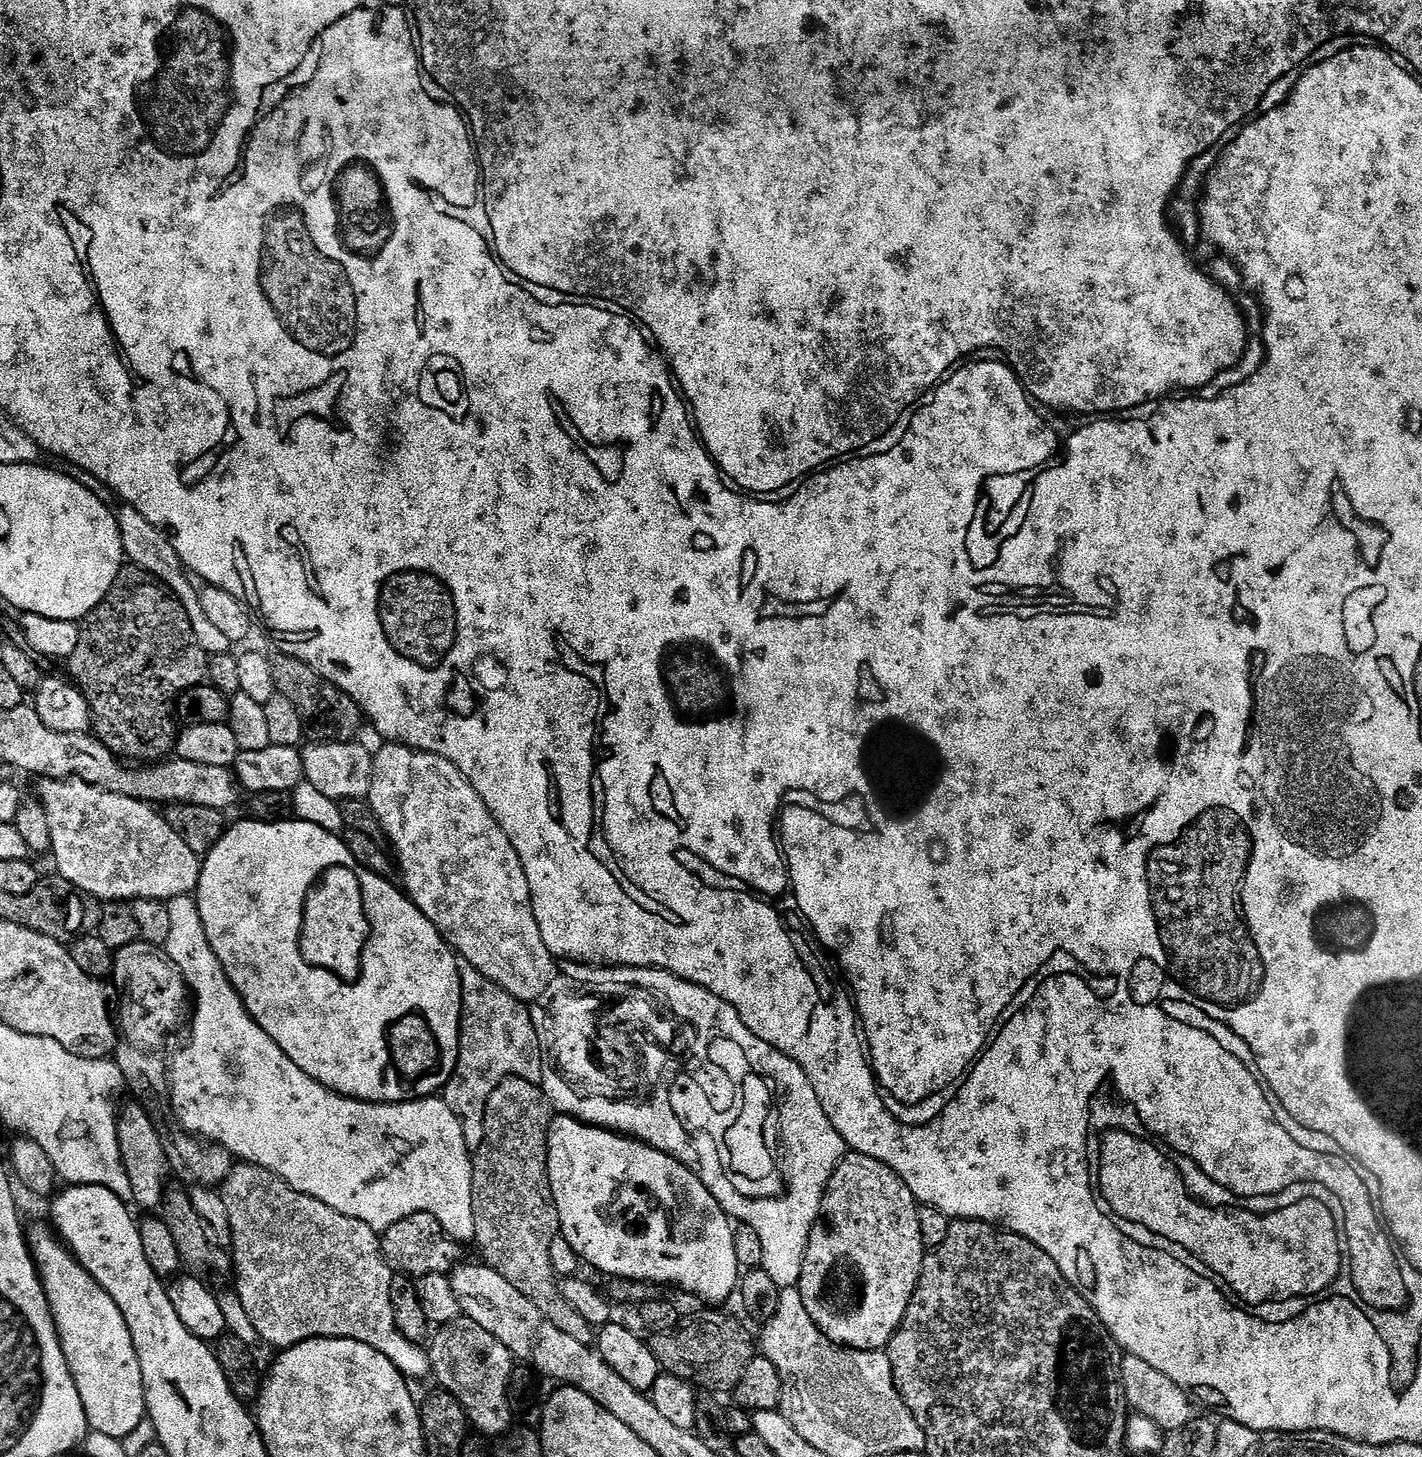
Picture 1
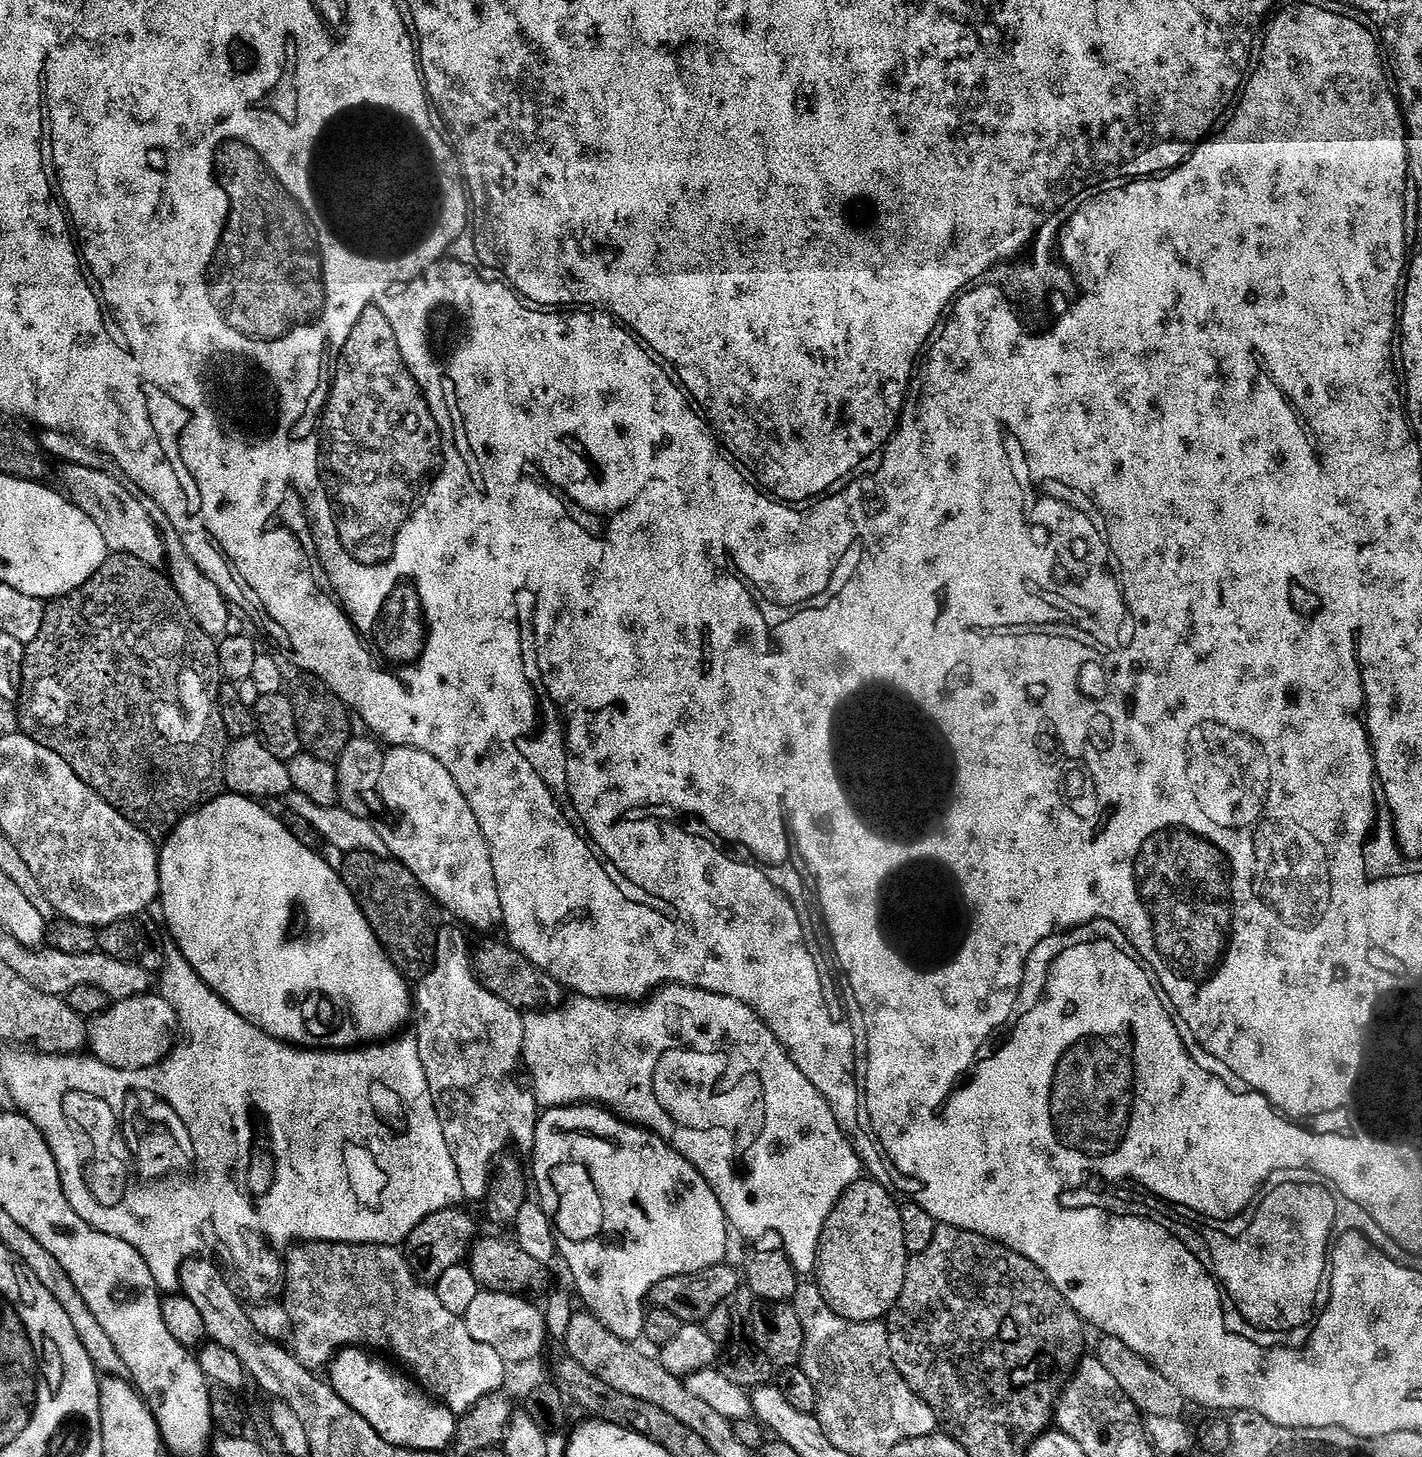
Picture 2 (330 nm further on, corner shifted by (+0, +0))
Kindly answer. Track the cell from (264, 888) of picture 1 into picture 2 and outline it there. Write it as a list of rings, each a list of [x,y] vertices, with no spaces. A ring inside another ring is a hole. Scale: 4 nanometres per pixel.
[[[225,794],[209,804],[203,804],[195,812],[189,812],[171,832],[168,833],[159,849],[160,854],[160,894],[158,902],[164,911],[162,920],[166,925],[167,935],[171,943],[194,966],[194,970],[229,1006],[246,1022],[255,1028],[261,1028],[267,1036],[276,1040],[283,1040],[285,1044],[299,1046],[305,1050],[348,1050],[353,1046],[363,1045],[365,1042],[374,1042],[379,1038],[389,1037],[397,1033],[404,1023],[409,1023],[414,1012],[414,996],[410,991],[409,981],[397,971],[384,951],[380,940],[362,914],[358,902],[344,885],[337,869],[326,864],[319,851],[302,846],[298,838],[288,827],[281,822],[279,815],[267,812],[263,803],[257,802],[250,796]],[[168,923],[168,924],[167,924]],[[292,932],[304,932],[296,937]],[[321,972],[324,975],[324,988],[312,984],[303,992],[304,980],[316,976]],[[336,976],[340,980],[336,980]],[[409,987],[409,988],[408,988]],[[320,1000],[320,1001],[319,1001]],[[392,1032],[392,1033],[390,1033]]]

